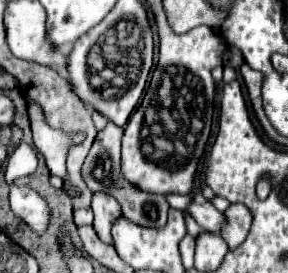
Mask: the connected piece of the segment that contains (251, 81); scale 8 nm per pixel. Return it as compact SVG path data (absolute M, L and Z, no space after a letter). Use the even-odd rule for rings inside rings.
M242 64L240 66L240 74L244 78L244 84L246 84L246 90L248 90L252 108L254 108L254 114L262 118L264 114L262 114L262 98L260 98L260 72L256 72L250 66Z

